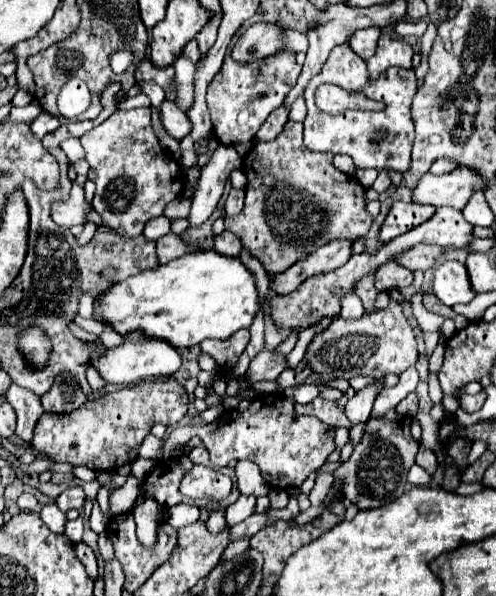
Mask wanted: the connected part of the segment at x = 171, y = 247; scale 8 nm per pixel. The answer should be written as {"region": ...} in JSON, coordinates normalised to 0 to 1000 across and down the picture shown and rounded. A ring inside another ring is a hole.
{"region":[[[341,391],[317,404],[317,435],[325,438],[325,445],[333,445],[333,441],[341,441],[341,438],[349,438],[373,424],[389,424],[401,418],[405,418],[401,411],[381,411],[365,398]]]}

